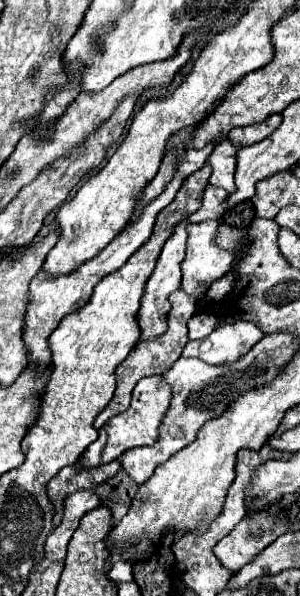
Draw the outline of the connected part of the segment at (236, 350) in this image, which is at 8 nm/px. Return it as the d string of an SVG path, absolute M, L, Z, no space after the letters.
M225 323L217 327L209 337L199 341L189 341L183 349L183 357L197 357L209 365L235 363L245 353L249 353L263 333L253 323Z

